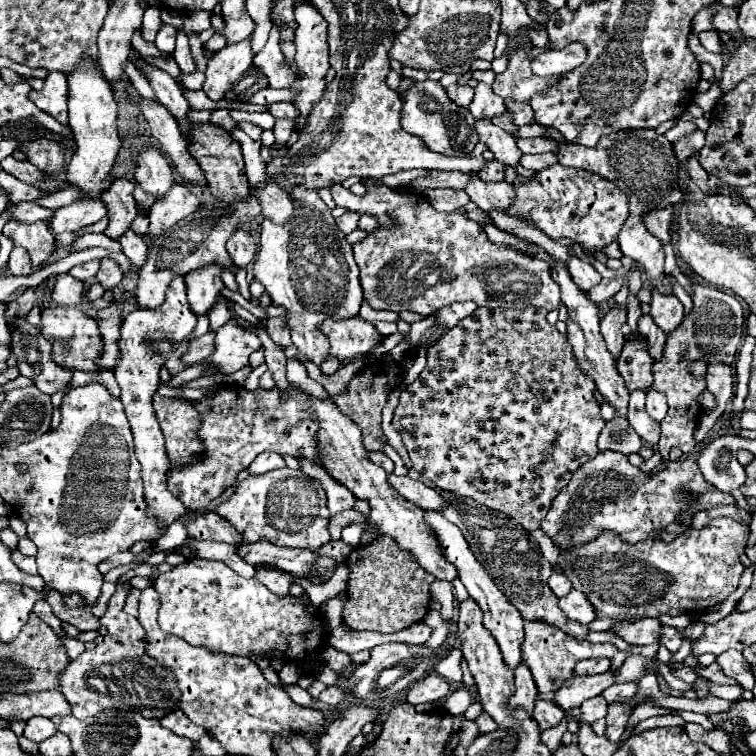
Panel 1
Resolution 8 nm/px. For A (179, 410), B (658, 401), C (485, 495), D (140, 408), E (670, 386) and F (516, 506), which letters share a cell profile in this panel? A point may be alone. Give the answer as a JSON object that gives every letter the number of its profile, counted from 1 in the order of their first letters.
{"A":1,"B":2,"C":3,"D":4,"E":5,"F":3}

